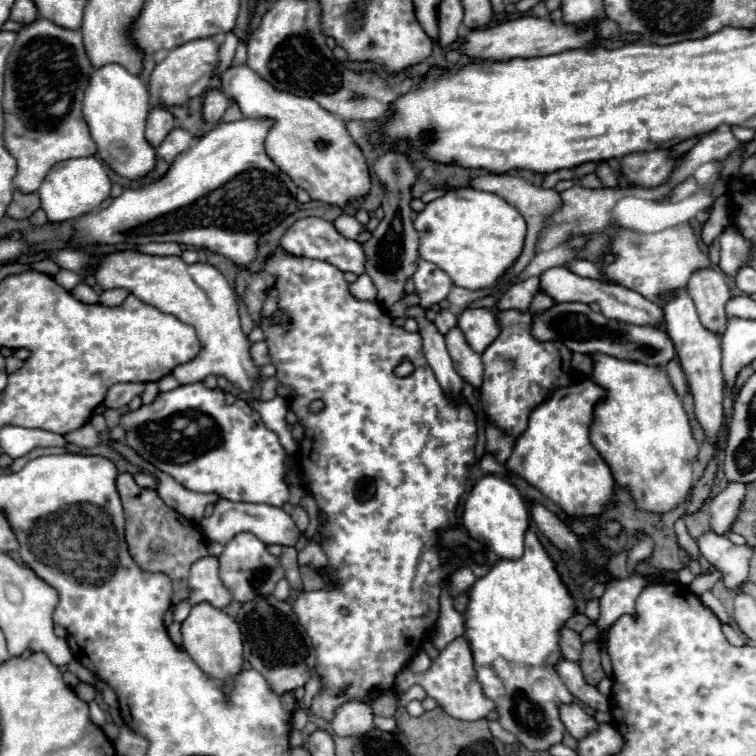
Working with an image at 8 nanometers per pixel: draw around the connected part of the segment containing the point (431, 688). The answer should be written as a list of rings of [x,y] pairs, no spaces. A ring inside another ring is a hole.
[[[463,636],[455,638],[451,644],[447,644],[439,652],[439,656],[435,660],[431,660],[431,666],[425,672],[411,672],[411,668],[405,666],[395,678],[395,690],[397,692],[399,692],[399,688],[401,688],[401,692],[405,692],[407,688],[411,688],[415,684],[421,684],[425,688],[427,696],[435,698],[437,704],[449,716],[459,718],[459,720],[475,722],[475,720],[487,718],[495,710],[495,702],[483,694],[483,688],[475,676],[475,668],[473,668],[473,660],[471,660],[471,648],[467,648],[467,640],[463,640]]]

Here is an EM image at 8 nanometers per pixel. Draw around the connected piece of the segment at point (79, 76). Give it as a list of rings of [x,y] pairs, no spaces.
[[[39,18],[19,32],[7,58],[3,144],[17,160],[13,184],[21,192],[35,192],[57,162],[93,156],[97,152],[87,122],[81,114],[89,74],[91,62],[85,54],[79,30],[67,30]]]

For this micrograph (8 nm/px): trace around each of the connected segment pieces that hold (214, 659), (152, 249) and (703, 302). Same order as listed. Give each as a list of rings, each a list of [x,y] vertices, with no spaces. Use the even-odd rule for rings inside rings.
[[[199,602],[191,606],[189,616],[181,622],[181,634],[183,634],[183,648],[191,656],[191,660],[209,676],[223,680],[227,684],[227,690],[231,690],[229,676],[239,672],[243,664],[243,642],[235,620],[223,610],[215,608],[213,604]]]
[[[141,244],[141,246],[135,246],[137,252],[143,252],[143,254],[151,254],[151,256],[181,256],[181,246],[179,244]]]
[[[699,268],[691,274],[687,292],[689,288],[701,324],[715,334],[723,334],[723,328],[727,326],[725,304],[731,298],[725,274],[713,268]]]

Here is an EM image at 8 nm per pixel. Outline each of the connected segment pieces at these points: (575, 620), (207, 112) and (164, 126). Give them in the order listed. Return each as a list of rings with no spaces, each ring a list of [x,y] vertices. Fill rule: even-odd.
[[[575,614],[575,616],[571,616],[571,618],[567,620],[567,628],[575,630],[575,632],[583,632],[589,624],[591,624],[591,622],[587,620],[585,614]]]
[[[207,88],[205,98],[203,98],[203,108],[201,108],[203,110],[203,118],[207,122],[217,124],[221,120],[223,112],[227,110],[227,106],[229,106],[229,100],[219,88]]]
[[[155,108],[149,112],[149,118],[147,118],[147,130],[145,130],[145,138],[147,142],[157,148],[165,136],[175,128],[175,118],[169,110],[165,108]]]

